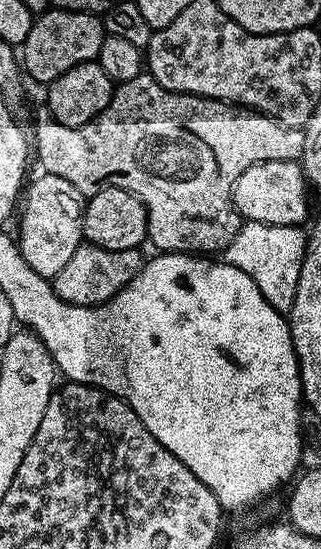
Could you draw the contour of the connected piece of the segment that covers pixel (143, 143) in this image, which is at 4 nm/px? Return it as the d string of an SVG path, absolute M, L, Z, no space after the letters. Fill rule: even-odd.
M142 72L139 76L135 76L135 80L120 83L114 89L107 108L103 108L103 112L99 112L99 116L95 116L90 122L82 126L59 124L53 119L53 114L50 112L48 105L41 104L41 107L37 110L37 131L31 134L31 138L35 143L35 158L37 156L38 160L41 161L40 169L51 176L63 176L63 180L75 184L75 188L79 188L81 194L92 196L99 193L100 190L106 190L114 186L115 188L123 188L135 195L145 206L147 212L147 242L148 245L154 246L152 248L154 251L167 254L192 252L198 256L213 256L216 255L213 254L216 250L217 253L224 252L229 247L231 240L235 240L243 221L241 213L233 207L233 185L235 180L239 180L239 176L243 176L243 172L247 172L247 168L251 168L251 164L270 162L271 160L287 160L291 162L300 159L303 144L305 143L305 132L304 129L296 126L284 126L281 122L277 122L265 114L259 114L255 110L246 110L240 106L220 102L214 98L204 98L194 94L180 94L174 90L168 90L160 86L149 73Z

